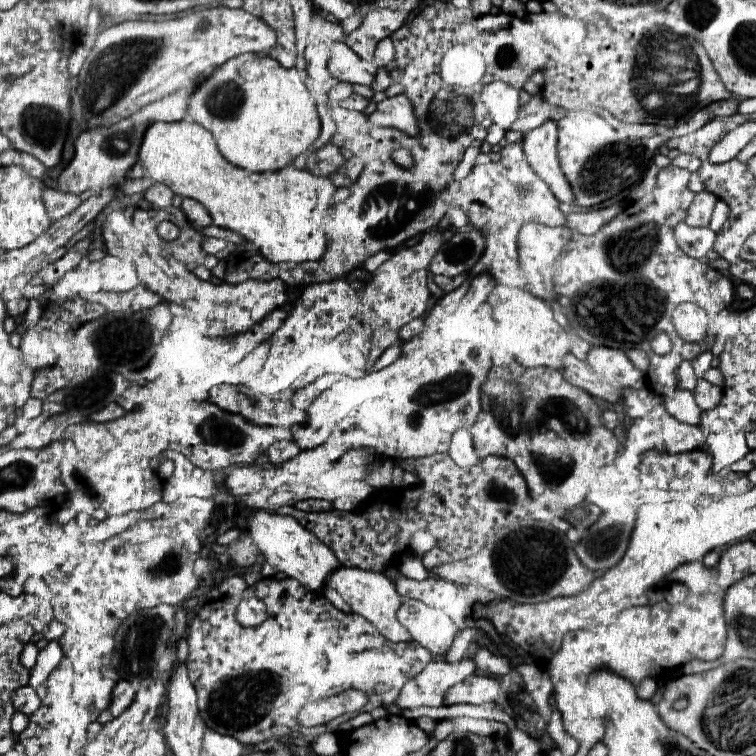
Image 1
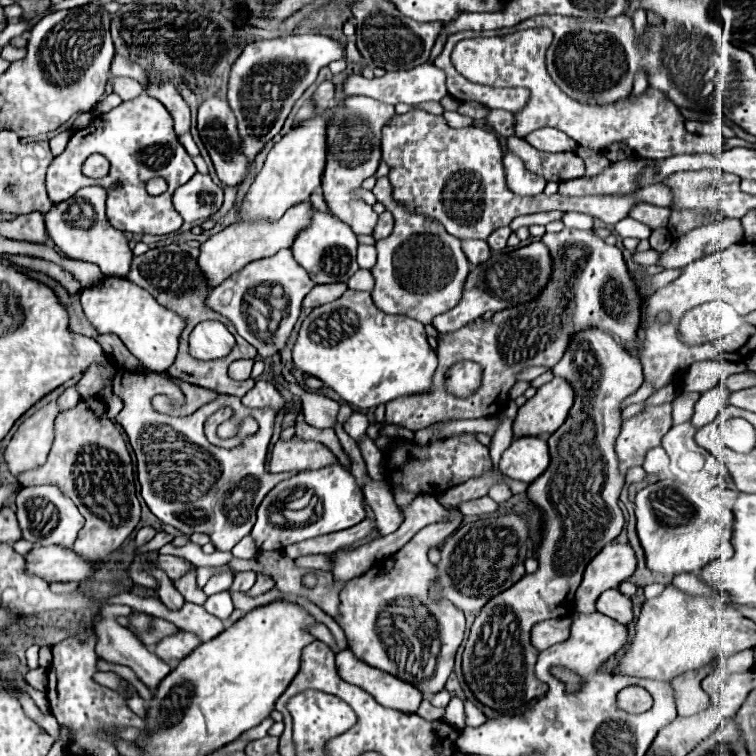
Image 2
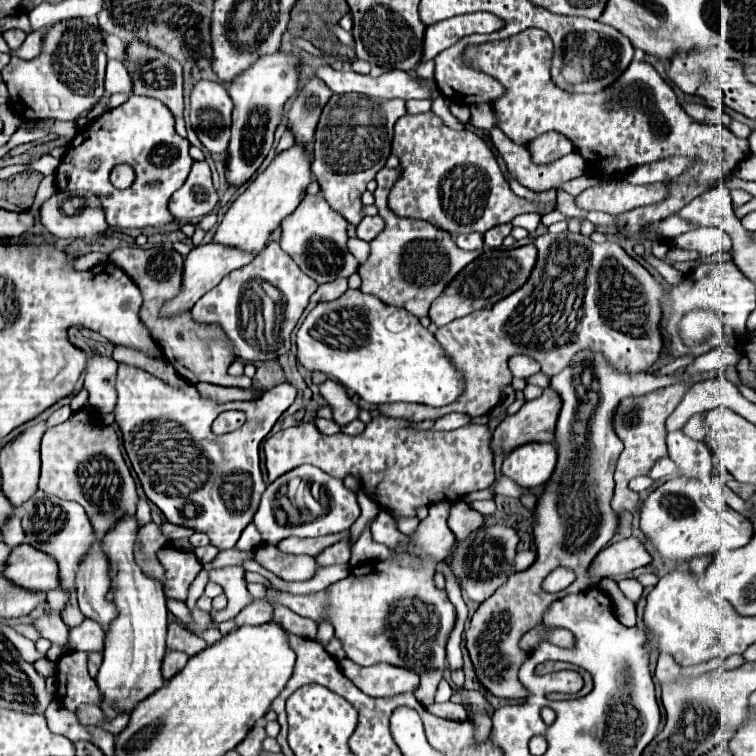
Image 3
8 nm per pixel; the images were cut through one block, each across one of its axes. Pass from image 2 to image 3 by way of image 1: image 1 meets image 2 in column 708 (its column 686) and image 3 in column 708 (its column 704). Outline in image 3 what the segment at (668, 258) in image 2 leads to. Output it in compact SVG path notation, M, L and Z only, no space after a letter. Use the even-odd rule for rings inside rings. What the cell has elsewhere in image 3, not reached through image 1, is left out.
M698 228L698 230L690 230L686 234L676 236L674 244L680 250L698 250L706 256L714 256L716 252L730 250L732 238L722 228Z

